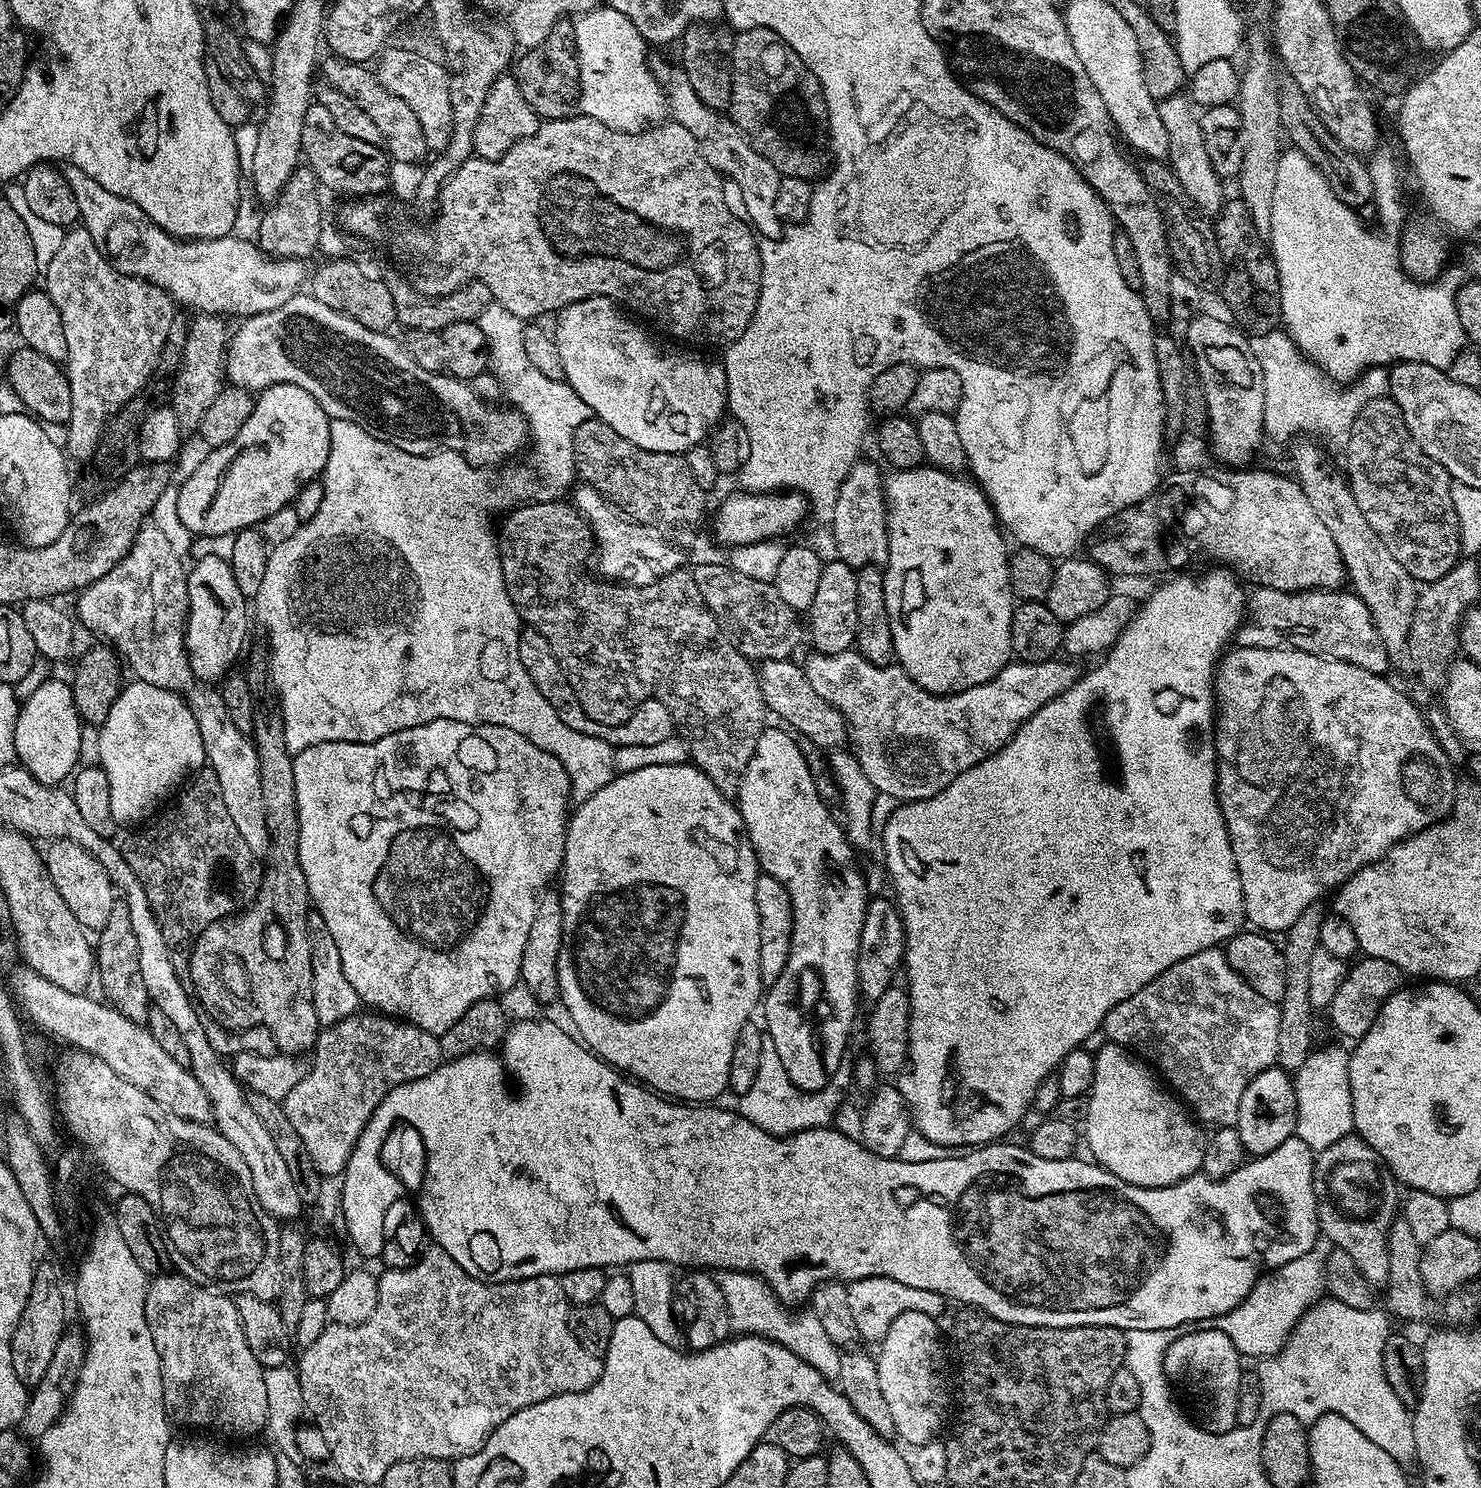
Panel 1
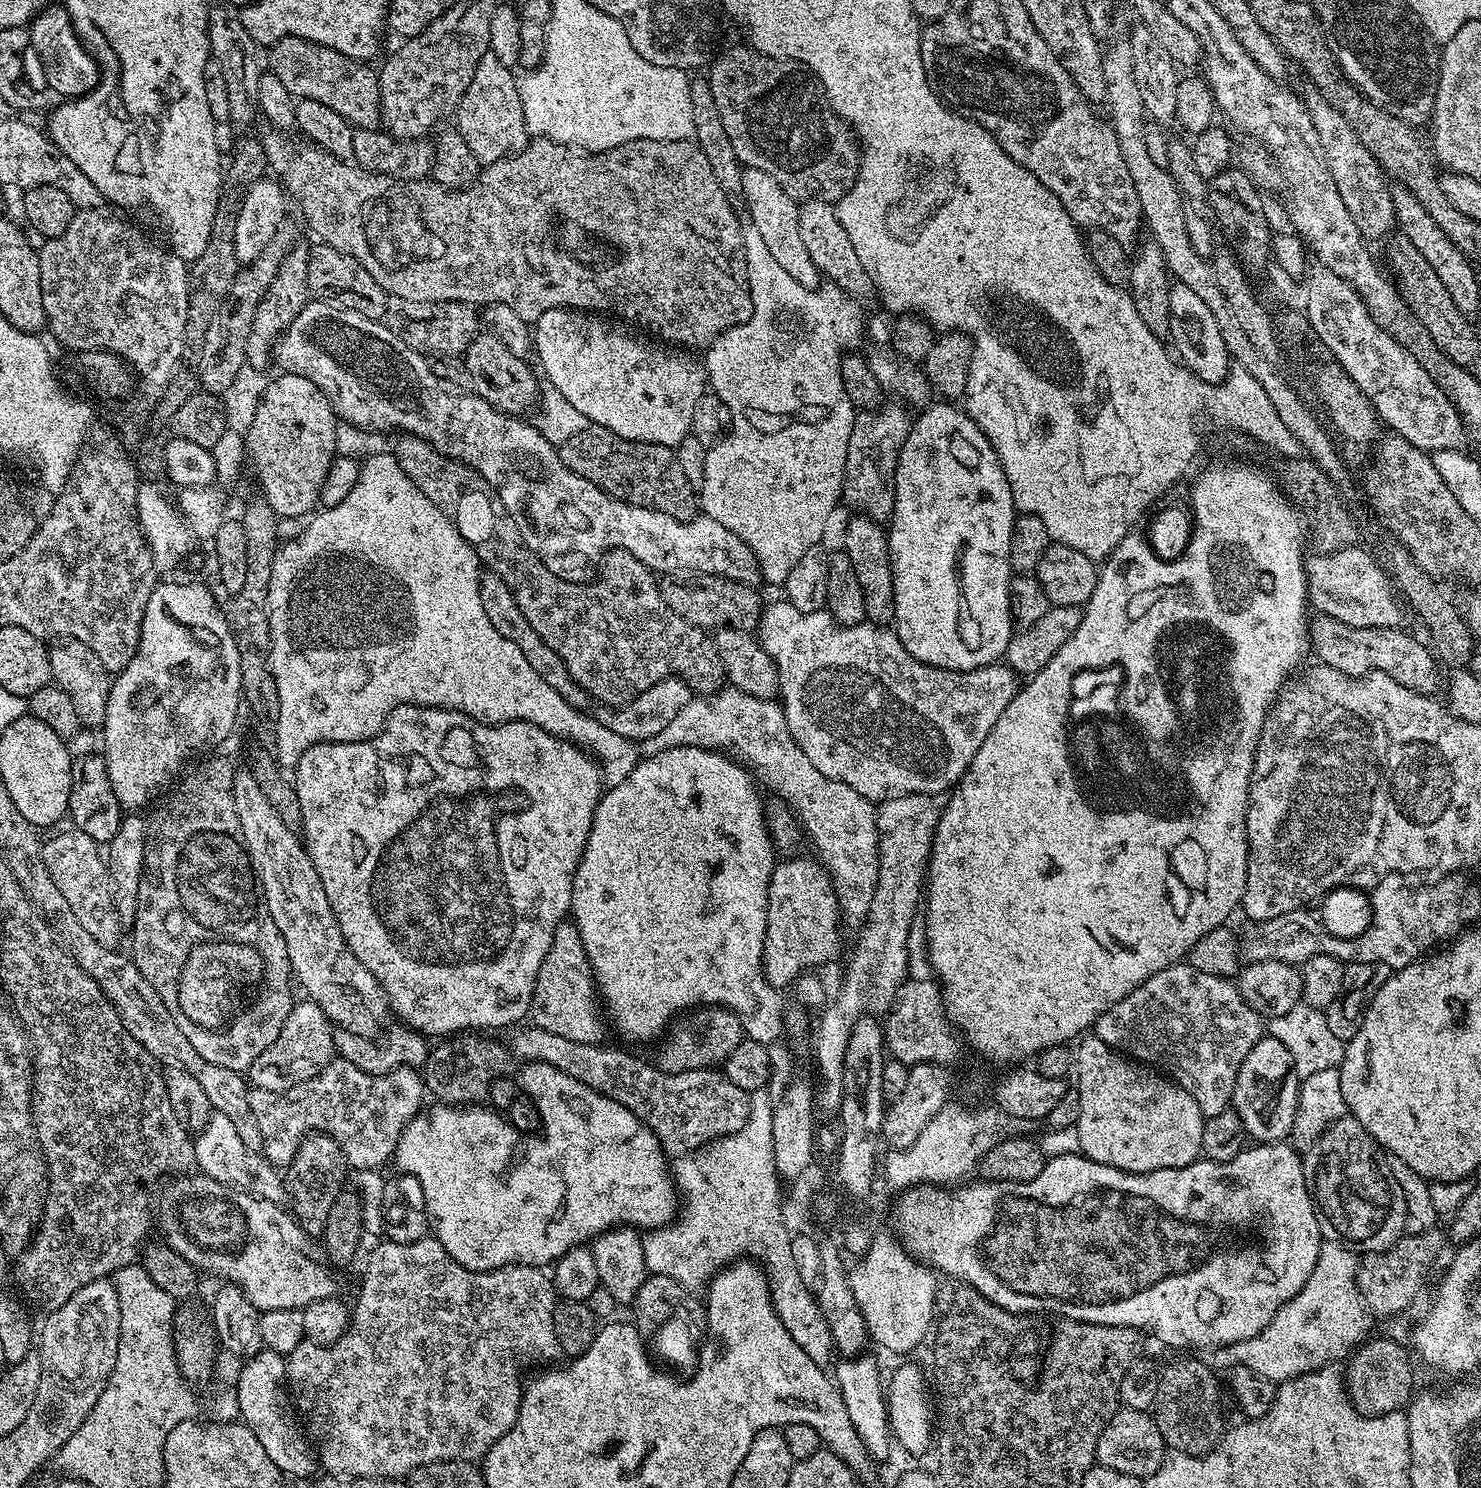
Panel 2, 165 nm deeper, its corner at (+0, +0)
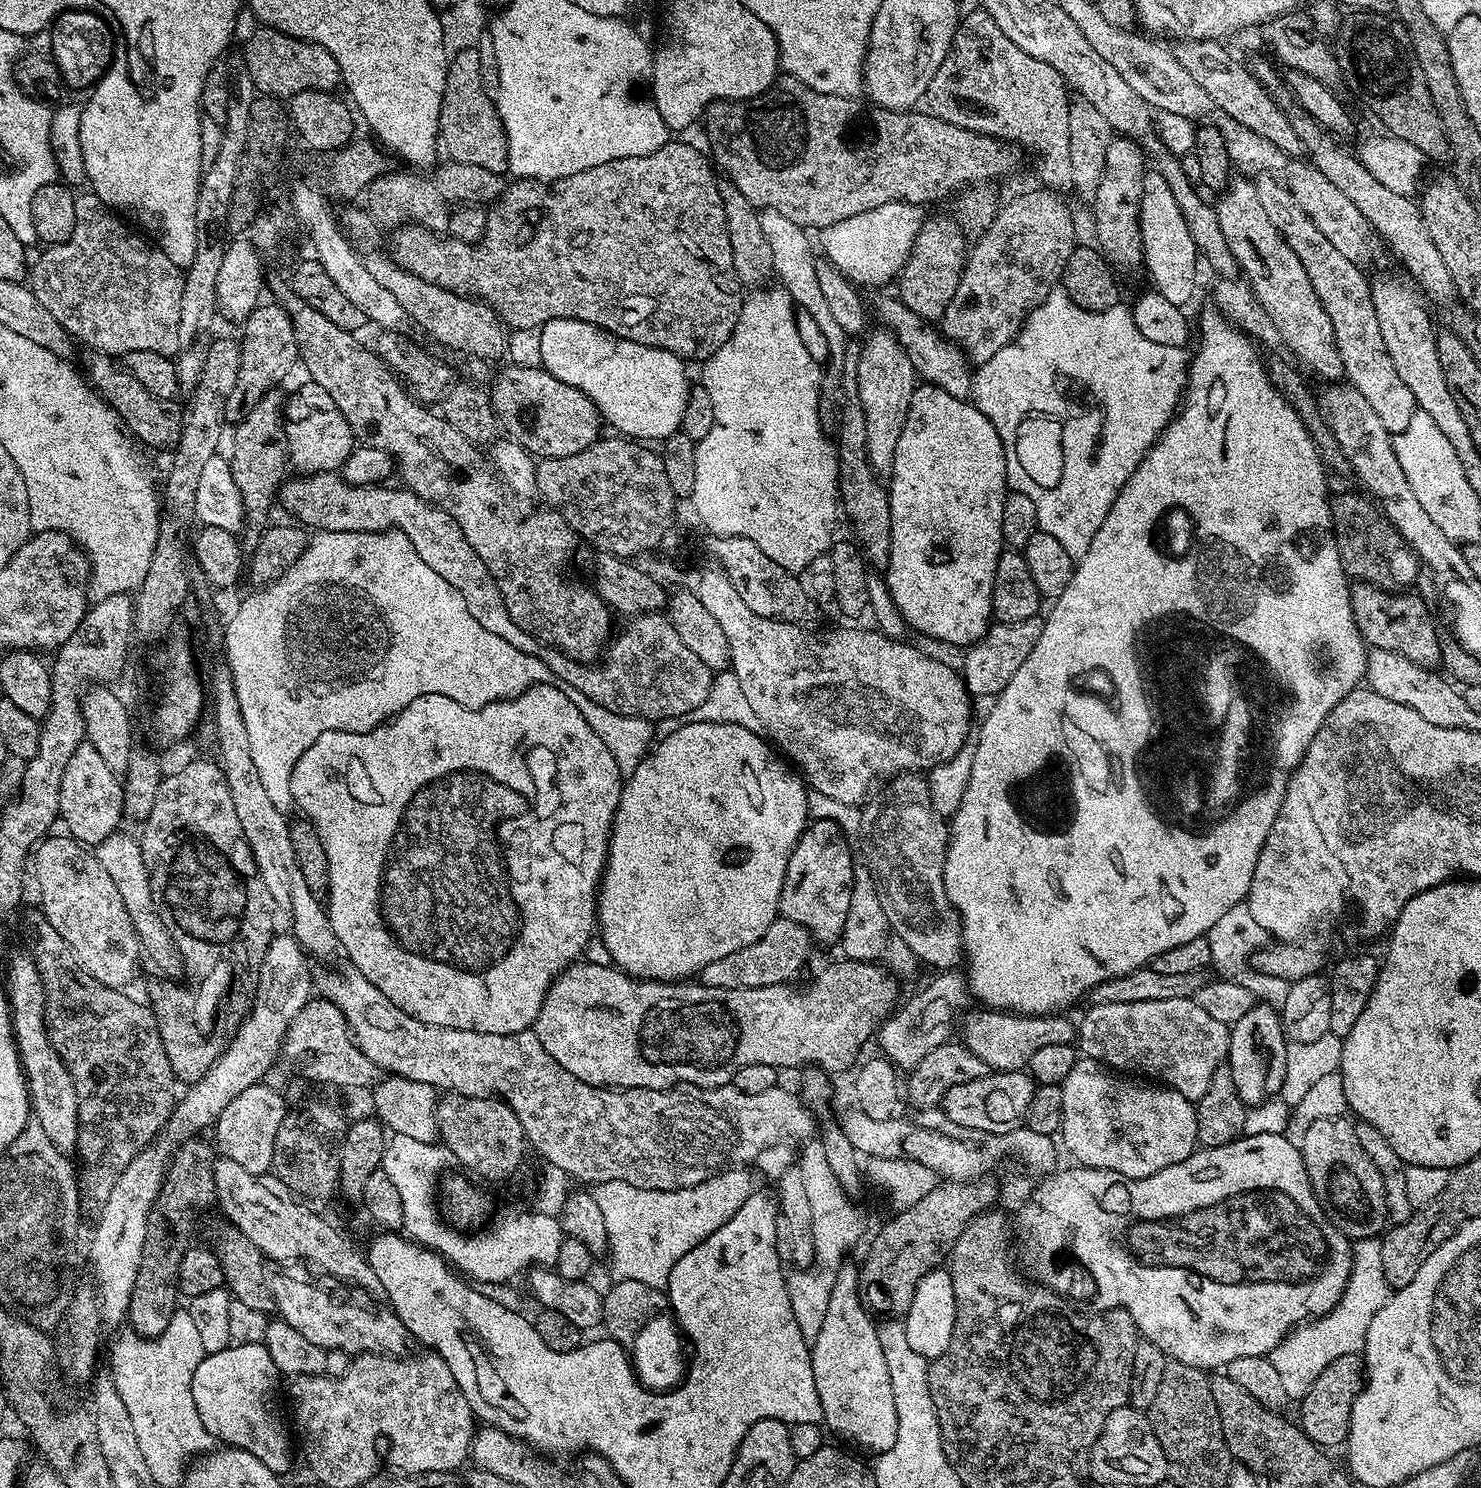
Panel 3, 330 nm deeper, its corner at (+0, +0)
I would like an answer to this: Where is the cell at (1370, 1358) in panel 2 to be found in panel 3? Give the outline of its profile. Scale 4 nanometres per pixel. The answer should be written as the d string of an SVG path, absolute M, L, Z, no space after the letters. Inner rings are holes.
M1342 1354L1342 1358L1334 1358L1318 1378L1314 1378L1314 1386L1299 1397L1300 1417L1298 1423L1315 1444L1329 1446L1345 1439L1348 1435L1348 1413L1352 1411L1352 1403L1366 1383L1364 1365L1357 1354Z

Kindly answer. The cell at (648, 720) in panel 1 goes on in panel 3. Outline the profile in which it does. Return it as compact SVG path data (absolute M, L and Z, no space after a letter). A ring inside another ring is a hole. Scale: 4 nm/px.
M313 472L311 475L300 474L295 477L297 480L291 480L291 478L285 479L281 483L278 491L278 504L279 507L284 507L286 511L292 516L297 516L299 523L308 530L319 530L321 532L386 532L392 529L395 531L406 534L406 538L410 538L410 542L416 550L418 550L418 556L422 558L430 570L434 570L434 574L442 574L442 578L446 578L446 582L450 582L450 586L454 586L454 590L458 590L458 594L462 594L462 602L466 602L466 610L470 610L470 614L474 614L475 620L482 625L485 630L490 630L490 634L498 634L498 638L506 638L506 642L510 642L510 646L518 646L518 650L522 650L526 654L530 654L534 658L538 658L546 667L556 675L557 681L561 685L569 684L574 686L574 690L579 690L581 693L586 694L591 701L596 702L599 706L604 706L610 711L614 711L616 714L626 716L637 716L640 719L646 719L651 722L658 722L658 720L676 720L681 718L691 717L694 710L698 710L698 706L702 706L702 702L706 702L706 697L710 695L710 686L712 685L712 677L714 675L710 666L706 666L706 662L702 662L694 653L687 648L684 643L678 638L678 630L674 630L674 626L668 621L667 615L660 612L645 612L643 614L636 614L631 617L632 620L624 629L619 632L618 635L607 645L606 651L602 656L602 663L600 662L585 662L582 660L575 660L574 658L567 656L562 650L557 648L551 648L548 644L543 644L536 636L531 636L526 630L522 630L522 626L518 626L518 622L514 622L514 618L510 618L510 610L506 610L506 602L502 598L502 594L498 590L498 582L490 574L490 570L486 570L486 562L482 562L482 558L478 558L477 552L474 550L474 546L470 546L470 542L466 542L466 534L462 534L462 526L458 526L458 522L454 522L454 518L448 513L445 508L440 508L436 504L430 504L428 501L423 500L421 496L415 496L413 492L409 492L407 488L403 486L397 486L397 488L388 488L392 486L377 486L374 488L367 488L366 486L350 486L350 482L346 482L336 472Z

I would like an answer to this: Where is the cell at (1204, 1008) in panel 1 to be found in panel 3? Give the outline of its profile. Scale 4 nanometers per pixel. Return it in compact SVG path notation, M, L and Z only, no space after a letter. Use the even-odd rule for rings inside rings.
M1195 999L1106 1002L1093 1004L1088 1010L1089 1012L1078 1020L1078 1048L1087 1059L1101 1061L1113 1070L1123 1070L1128 1074L1145 1072L1148 1075L1145 1077L1159 1078L1167 1087L1173 1088L1187 1100L1200 1100L1210 1086L1210 1078L1214 1078L1214 1074L1228 1059L1229 1025L1212 1018L1206 1010L1202 1010L1202 1006L1196 1004Z

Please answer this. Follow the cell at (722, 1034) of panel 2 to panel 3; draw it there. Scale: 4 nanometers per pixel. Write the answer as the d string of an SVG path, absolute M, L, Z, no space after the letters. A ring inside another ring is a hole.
M843 958L837 960L837 964L826 965L801 992L792 988L796 986L791 983L730 990L729 988L711 988L699 982L637 980L636 977L620 971L619 968L608 962L603 962L604 964L577 962L561 972L560 976L550 986L550 990L542 1002L542 1010L536 1019L534 1031L538 1042L542 1042L542 1046L546 1046L546 1054L550 1054L550 1058L554 1058L554 1062L558 1062L558 1066L562 1066L562 1070L570 1070L570 1074L574 1074L574 1078L578 1078L595 1088L662 1090L663 1088L674 1088L680 1085L693 1088L722 1088L731 1085L734 1074L738 1074L738 1070L742 1070L742 1066L751 1066L757 1062L762 1062L762 1066L774 1066L777 1070L784 1070L784 1068L800 1070L805 1066L811 1066L821 1068L822 1071L829 1074L844 1072L848 1067L851 1069L861 1059L860 1051L863 1050L864 1043L871 1036L873 1039L877 1035L882 1023L894 1012L898 1004L896 995L899 994L901 985L896 977L888 971L887 967L881 966L879 963Z

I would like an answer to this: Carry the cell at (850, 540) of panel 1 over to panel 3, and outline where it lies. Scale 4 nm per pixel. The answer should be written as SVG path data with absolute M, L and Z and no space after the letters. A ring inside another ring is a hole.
M876 326L876 329L870 332L863 337L864 345L858 348L856 357L858 398L862 406L862 414L866 414L866 454L870 458L870 466L877 476L888 478L892 474L898 438L902 438L902 426L906 426L906 414L910 410L912 396L918 387L918 377L914 366L910 366L910 358L906 358L906 350L902 350L898 338L894 338L892 332L883 326Z

